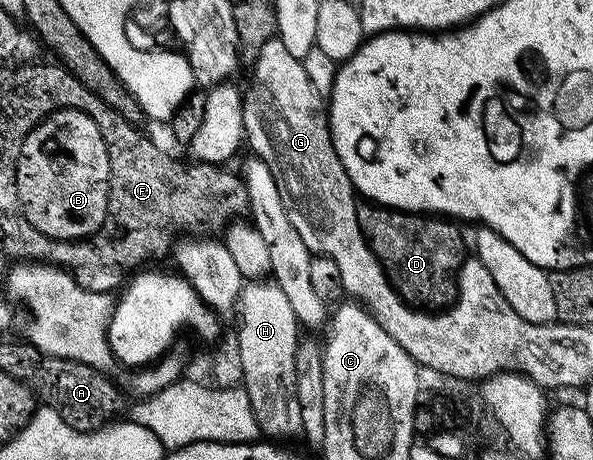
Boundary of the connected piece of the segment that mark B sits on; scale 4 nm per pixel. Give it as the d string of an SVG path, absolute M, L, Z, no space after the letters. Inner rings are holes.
M60 108L44 117L23 140L16 164L16 189L20 210L36 232L52 240L85 240L104 225L111 192L109 152L105 138L94 118L76 108Z

